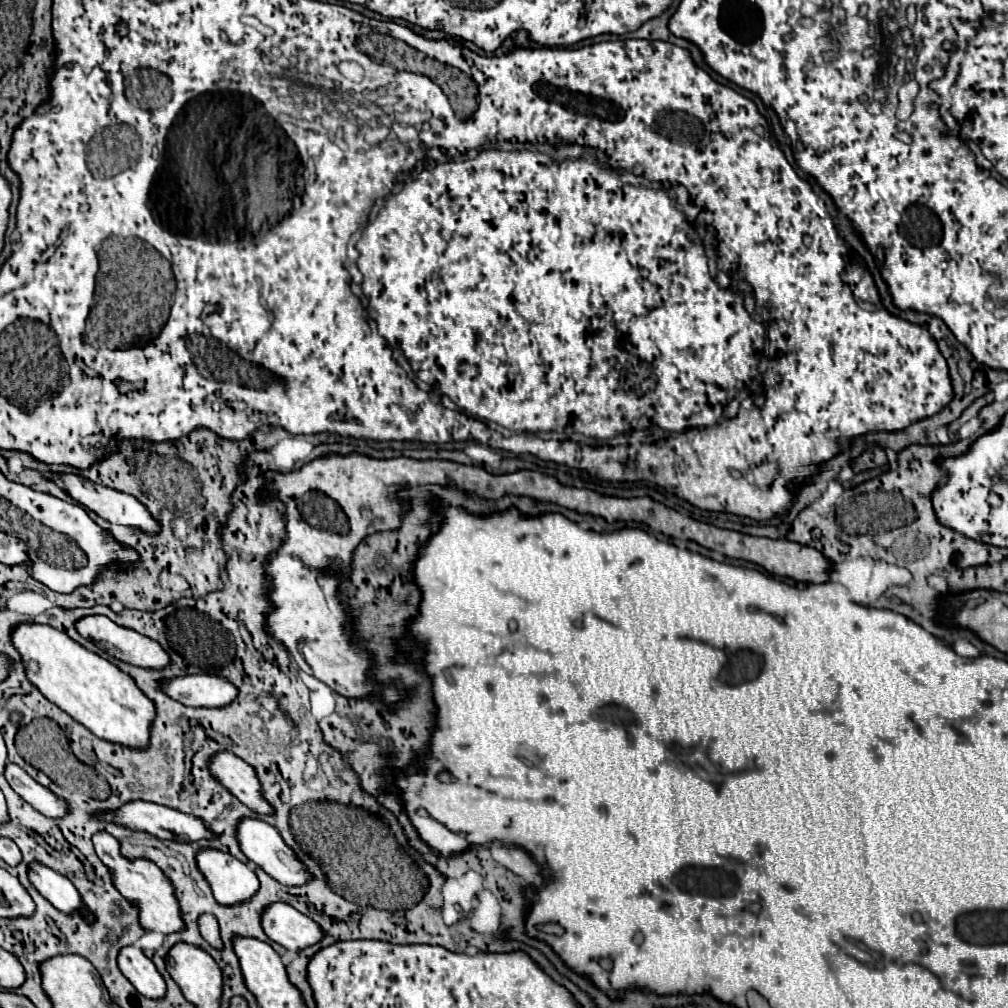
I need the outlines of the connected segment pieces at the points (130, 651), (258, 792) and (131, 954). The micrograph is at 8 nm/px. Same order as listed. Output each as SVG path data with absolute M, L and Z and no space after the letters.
M86 616L86 618L78 620L76 628L84 638L92 640L100 650L108 652L110 656L114 656L122 662L128 662L128 664L140 666L140 668L152 668L152 670L162 670L162 668L170 666L170 654L158 642L154 642L134 630L122 628L122 626L114 624L112 620L108 620L106 616Z
M218 752L210 760L210 772L252 812L262 816L274 814L274 806L262 796L262 786L254 768L242 758L232 752Z
M126 946L118 954L118 968L132 982L132 986L146 998L158 1000L166 994L166 982L156 970L154 962L136 946Z

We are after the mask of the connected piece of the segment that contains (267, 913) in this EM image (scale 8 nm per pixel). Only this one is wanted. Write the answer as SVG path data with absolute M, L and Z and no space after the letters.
M282 902L272 904L264 910L262 928L270 940L278 942L292 954L320 942L324 936L322 928L318 928L314 920Z

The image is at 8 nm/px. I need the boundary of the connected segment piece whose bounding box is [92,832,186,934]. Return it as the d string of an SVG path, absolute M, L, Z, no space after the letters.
M106 832L94 834L92 842L94 842L96 854L100 856L100 860L112 870L114 886L120 890L120 894L126 900L130 900L132 904L136 904L140 908L140 924L146 930L172 934L172 932L180 932L186 926L186 924L182 924L182 910L178 908L178 898L174 896L174 886L152 860L146 860L146 858L130 860L130 858L122 856L120 842Z

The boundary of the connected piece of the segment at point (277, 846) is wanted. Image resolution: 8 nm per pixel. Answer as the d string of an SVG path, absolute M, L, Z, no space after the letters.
M244 818L238 824L238 840L242 852L248 856L250 862L254 862L258 868L262 868L266 874L270 874L274 880L278 880L284 886L302 886L314 880L314 876L308 872L306 864L296 856L296 852L282 840L278 830L262 820Z

